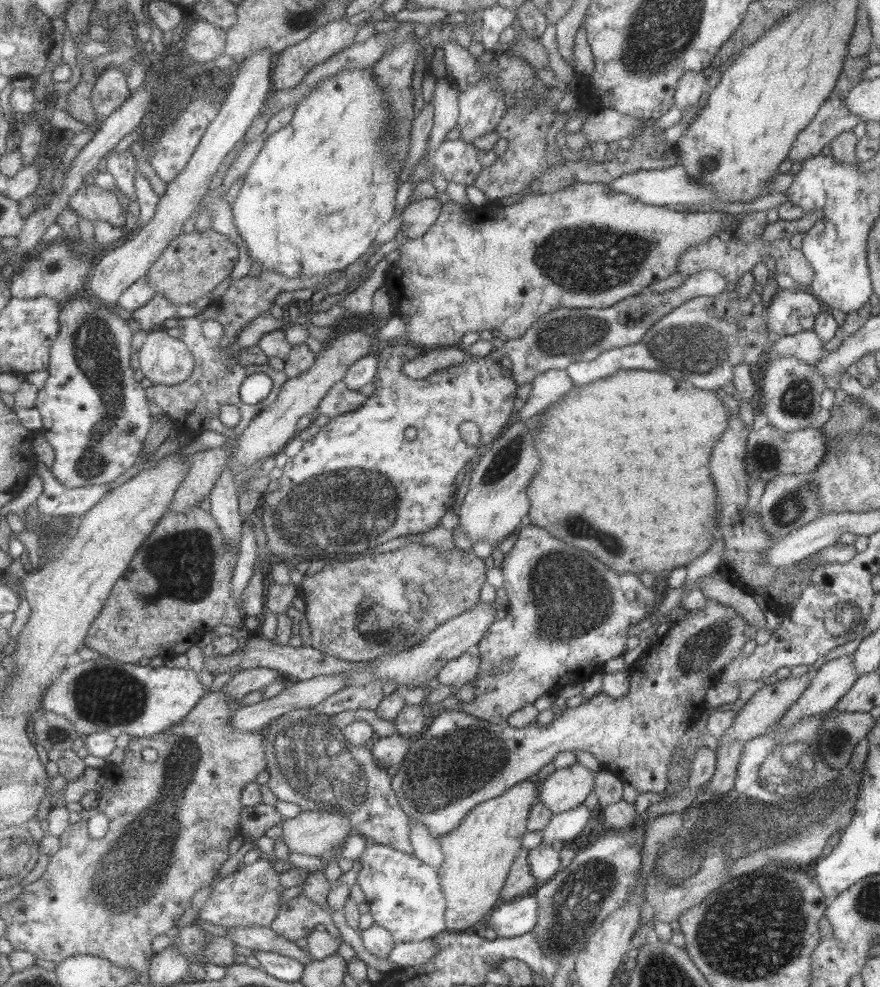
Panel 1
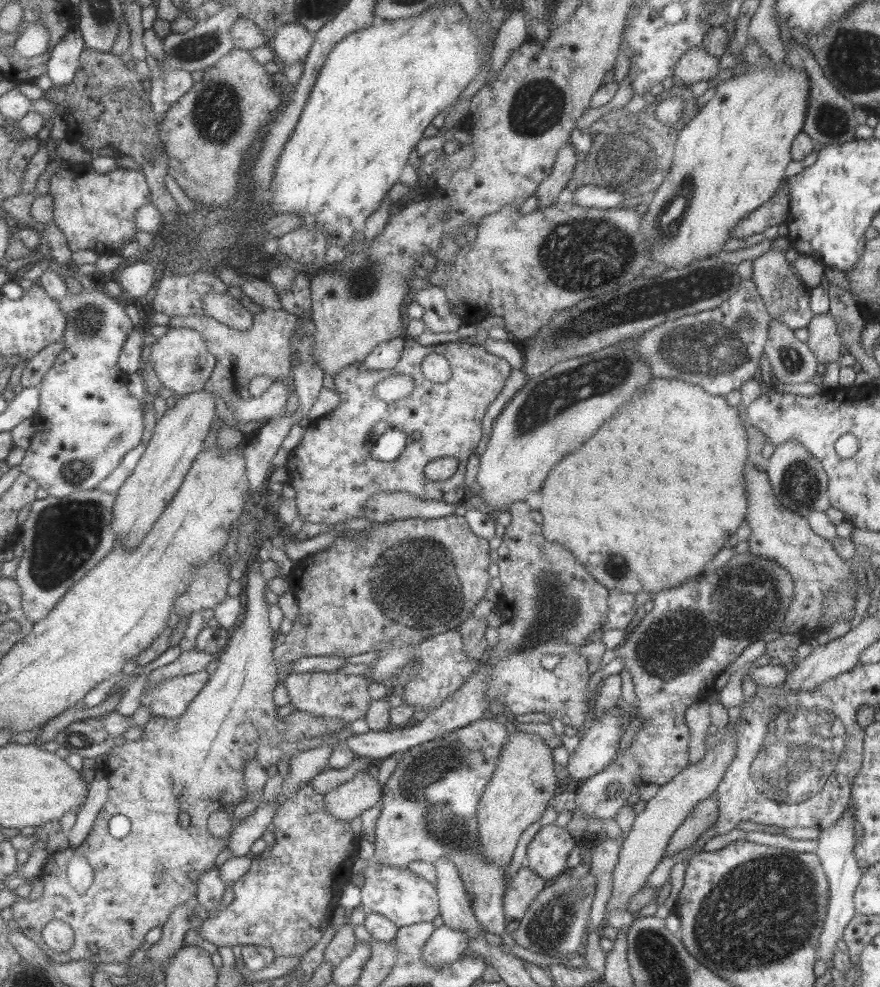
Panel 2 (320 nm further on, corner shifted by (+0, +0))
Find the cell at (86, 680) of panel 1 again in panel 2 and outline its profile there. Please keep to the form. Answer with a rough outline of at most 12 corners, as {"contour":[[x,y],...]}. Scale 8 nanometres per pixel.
{"contour":[[205,670],[143,689],[140,705],[180,717],[205,686]]}

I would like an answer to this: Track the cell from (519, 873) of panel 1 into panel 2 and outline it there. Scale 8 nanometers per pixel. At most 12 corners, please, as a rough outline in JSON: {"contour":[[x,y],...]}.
{"contour":[[526,867],[509,880],[501,898],[507,934],[545,881]]}

